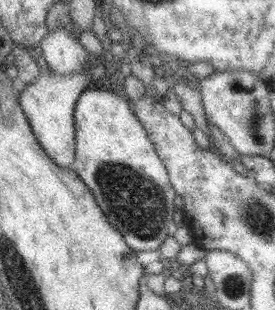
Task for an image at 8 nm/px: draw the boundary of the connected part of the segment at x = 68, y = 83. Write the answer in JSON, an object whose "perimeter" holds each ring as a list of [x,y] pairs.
{"perimeter":[[[98,61],[88,63],[88,67],[69,76],[55,74],[49,69],[49,74],[42,74],[35,82],[27,85],[21,92],[21,105],[28,114],[33,132],[47,154],[64,169],[73,169],[76,161],[76,109],[81,95],[92,82],[90,70]]]}

